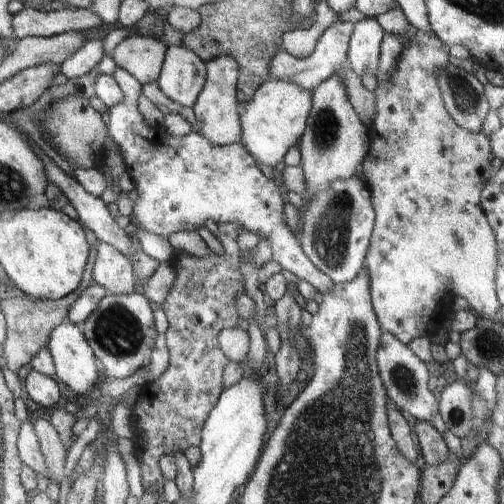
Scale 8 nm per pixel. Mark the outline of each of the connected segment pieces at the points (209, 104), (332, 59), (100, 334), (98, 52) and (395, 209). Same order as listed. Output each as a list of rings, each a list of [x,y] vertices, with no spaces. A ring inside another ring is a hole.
[[[224,55],[206,62],[206,69],[206,84],[198,96],[196,106],[193,106],[199,122],[199,133],[217,145],[240,143],[243,125],[238,107],[239,63],[235,58]]]
[[[336,19],[319,36],[314,52],[305,59],[299,59],[280,48],[272,57],[269,64],[271,76],[274,79],[295,82],[300,88],[312,92],[321,82],[324,82],[329,76],[349,68],[347,52],[349,49],[349,40],[352,36],[355,24],[351,21],[342,21]]]
[[[93,285],[72,308],[71,322],[82,325],[108,378],[127,379],[151,366],[160,334],[152,302],[143,291],[133,295],[112,295],[102,285]]]
[[[104,38],[91,40],[78,54],[61,65],[61,72],[67,76],[68,80],[88,74],[106,58],[107,54],[103,47],[104,40]]]
[[[416,30],[414,33],[413,39],[411,42],[407,42],[405,46],[402,46],[399,57],[396,59],[396,62],[393,64],[392,70],[385,76],[385,79],[377,86],[376,90],[373,92],[376,97],[376,104],[375,104],[375,117],[373,118],[373,121],[370,122],[369,129],[371,131],[371,145],[368,149],[368,154],[366,155],[366,158],[362,161],[362,164],[360,166],[360,170],[358,170],[358,173],[356,176],[364,182],[364,184],[368,187],[368,190],[370,190],[370,200],[372,208],[375,212],[375,223],[373,226],[373,233],[371,236],[371,241],[367,250],[367,255],[365,258],[365,268],[367,269],[367,272],[369,274],[369,291],[371,296],[371,303],[375,312],[375,315],[377,316],[379,327],[382,331],[388,332],[390,334],[393,334],[400,342],[403,342],[404,344],[408,344],[411,340],[419,339],[428,337],[429,339],[431,336],[439,331],[441,328],[444,328],[446,324],[448,324],[450,317],[454,313],[452,306],[453,306],[453,299],[456,298],[456,296],[460,295],[460,298],[466,298],[469,302],[470,308],[474,308],[476,310],[477,315],[480,317],[484,317],[487,319],[492,320],[494,318],[494,315],[496,312],[499,311],[499,308],[501,306],[500,301],[497,297],[496,292],[496,269],[497,269],[497,242],[495,239],[494,231],[492,230],[492,227],[489,225],[488,219],[486,218],[486,215],[484,214],[484,211],[481,207],[481,192],[484,188],[484,185],[487,183],[487,180],[493,175],[491,172],[491,164],[492,160],[494,158],[492,151],[490,150],[490,143],[489,138],[486,135],[483,135],[482,133],[473,133],[468,132],[467,130],[464,130],[461,126],[458,126],[456,122],[454,122],[454,119],[450,116],[450,113],[446,110],[446,107],[444,106],[442,97],[441,97],[441,90],[439,89],[439,75],[441,74],[441,71],[444,71],[446,67],[449,66],[450,62],[448,61],[448,52],[444,49],[445,44],[430,30],[421,31]]]

